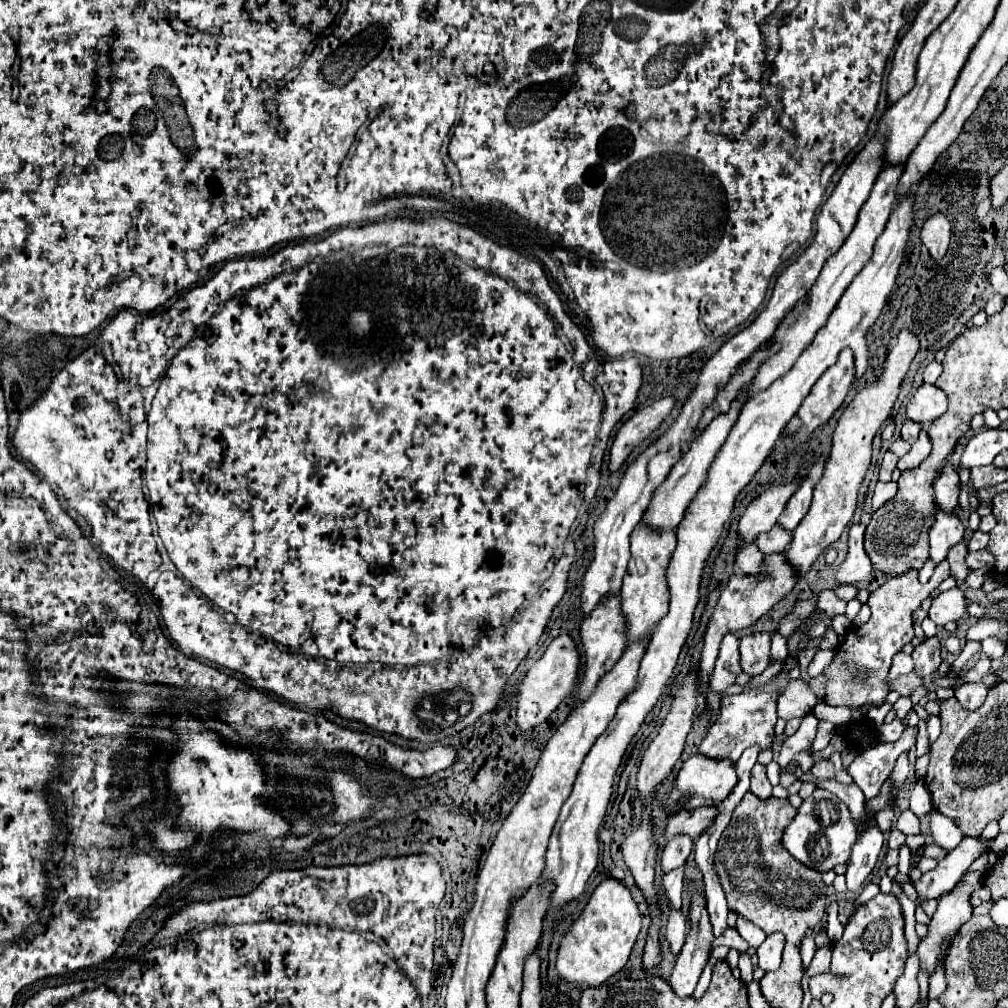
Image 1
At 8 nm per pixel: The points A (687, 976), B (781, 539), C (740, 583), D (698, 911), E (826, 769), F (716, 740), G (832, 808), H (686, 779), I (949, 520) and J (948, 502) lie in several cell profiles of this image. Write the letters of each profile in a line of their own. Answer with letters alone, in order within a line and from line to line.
A D
B
C
E
F
G
H
I
J

